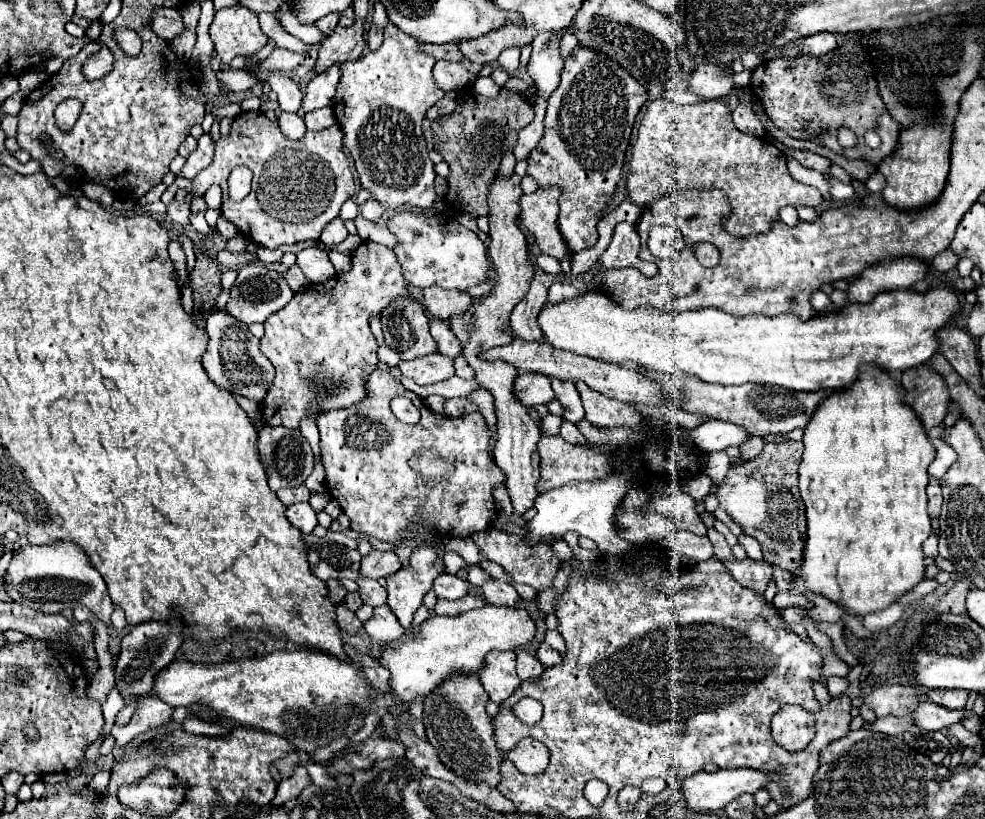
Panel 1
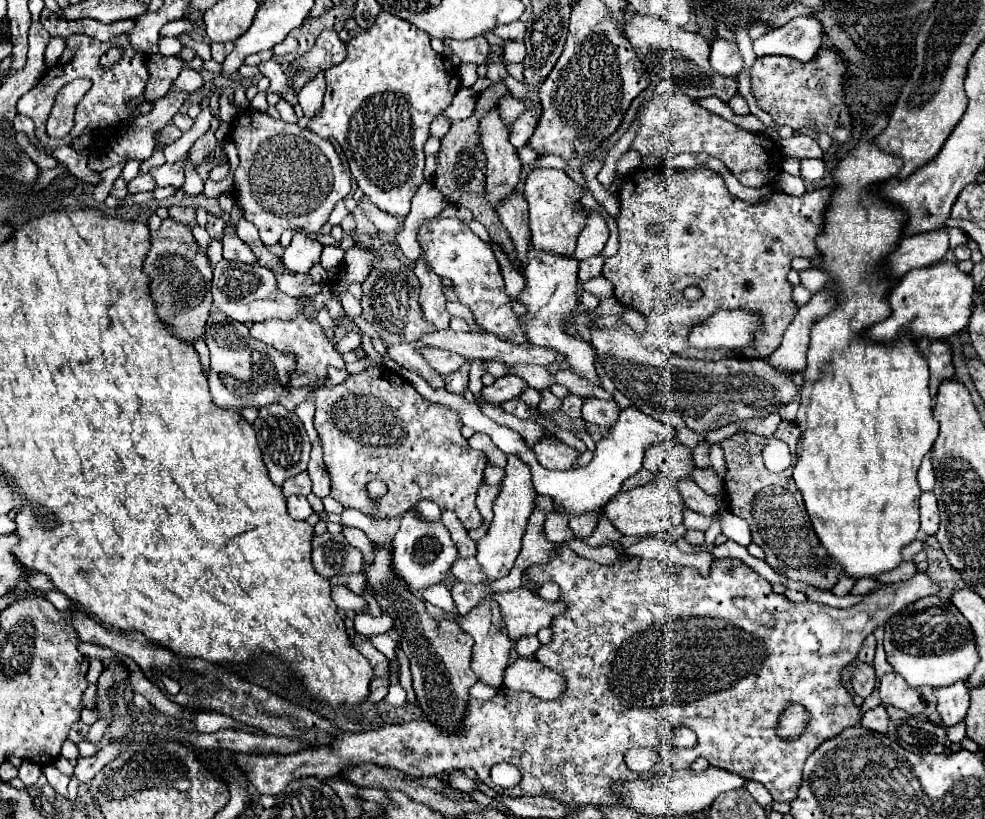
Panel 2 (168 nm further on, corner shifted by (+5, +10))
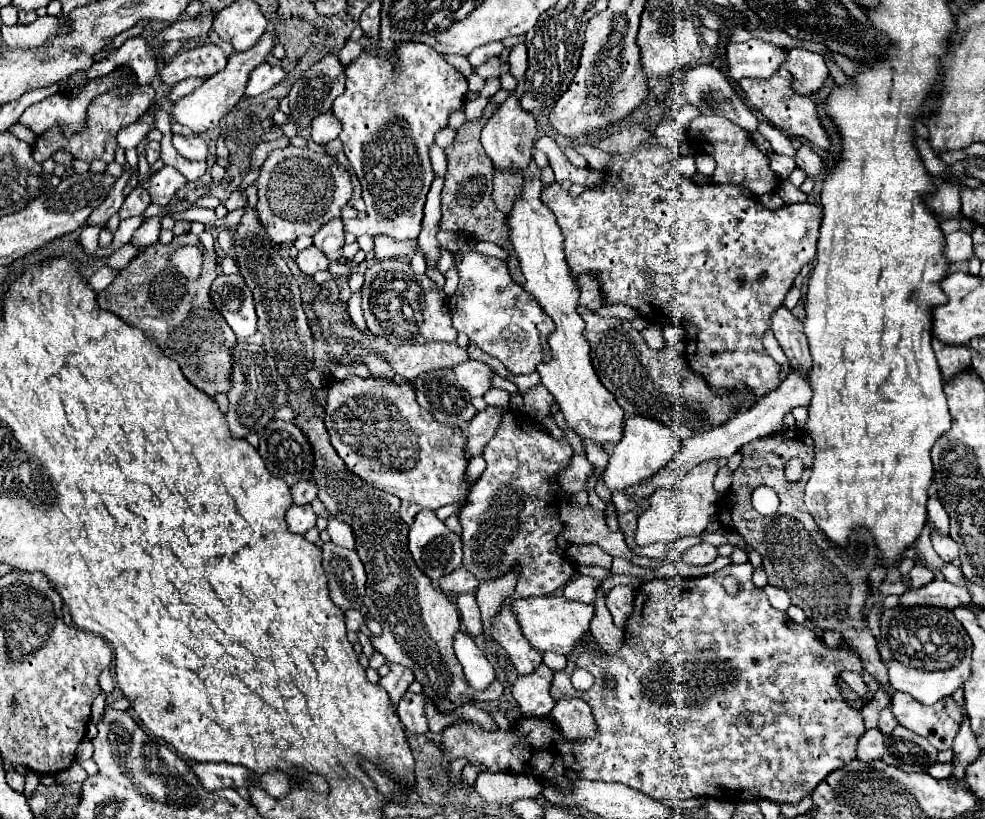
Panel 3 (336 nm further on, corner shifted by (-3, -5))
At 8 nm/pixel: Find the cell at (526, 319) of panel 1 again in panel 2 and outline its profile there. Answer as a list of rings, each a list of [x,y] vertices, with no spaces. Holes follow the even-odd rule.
[[[510,192],[502,204],[496,206],[500,222],[506,226],[506,230],[512,236],[512,242],[518,250],[520,268],[524,268],[524,252],[528,252],[528,240],[530,240],[530,222],[528,222],[528,202],[520,192]]]

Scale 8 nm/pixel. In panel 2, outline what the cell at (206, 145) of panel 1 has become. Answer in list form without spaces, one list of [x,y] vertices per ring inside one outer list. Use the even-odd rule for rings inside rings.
[[[162,164],[156,168],[150,168],[152,178],[156,180],[158,186],[174,186],[180,188],[184,184],[184,170],[182,164]]]

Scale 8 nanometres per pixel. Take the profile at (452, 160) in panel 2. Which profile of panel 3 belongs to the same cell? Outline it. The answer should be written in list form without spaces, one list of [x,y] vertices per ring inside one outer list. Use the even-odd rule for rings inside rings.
[[[488,103],[484,109],[484,117],[480,121],[466,121],[460,131],[456,133],[454,145],[446,149],[448,157],[448,173],[444,179],[444,189],[442,189],[442,221],[440,229],[450,229],[450,231],[462,231],[474,239],[480,241],[492,241],[496,245],[502,245],[510,251],[510,261],[508,269],[512,279],[524,287],[524,275],[520,271],[520,263],[516,259],[516,251],[512,251],[512,243],[508,239],[508,227],[506,227],[506,217],[496,209],[494,199],[492,199],[492,179],[494,179],[494,165],[486,157],[482,145],[480,145],[480,131],[488,123],[490,115],[498,109],[498,103]]]

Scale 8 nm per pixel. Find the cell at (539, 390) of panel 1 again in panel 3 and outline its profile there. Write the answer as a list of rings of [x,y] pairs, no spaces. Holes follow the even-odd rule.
[[[486,407],[484,411],[478,411],[466,431],[468,443],[466,443],[466,457],[474,457],[480,455],[486,447],[486,443],[494,437],[494,433],[498,431],[498,423],[500,423],[500,411],[504,411],[502,407]]]

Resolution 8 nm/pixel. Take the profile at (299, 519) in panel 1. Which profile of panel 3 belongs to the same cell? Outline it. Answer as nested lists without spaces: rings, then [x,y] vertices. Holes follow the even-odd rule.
[[[292,505],[286,513],[286,521],[290,531],[304,535],[308,529],[316,525],[316,513],[310,505]]]

